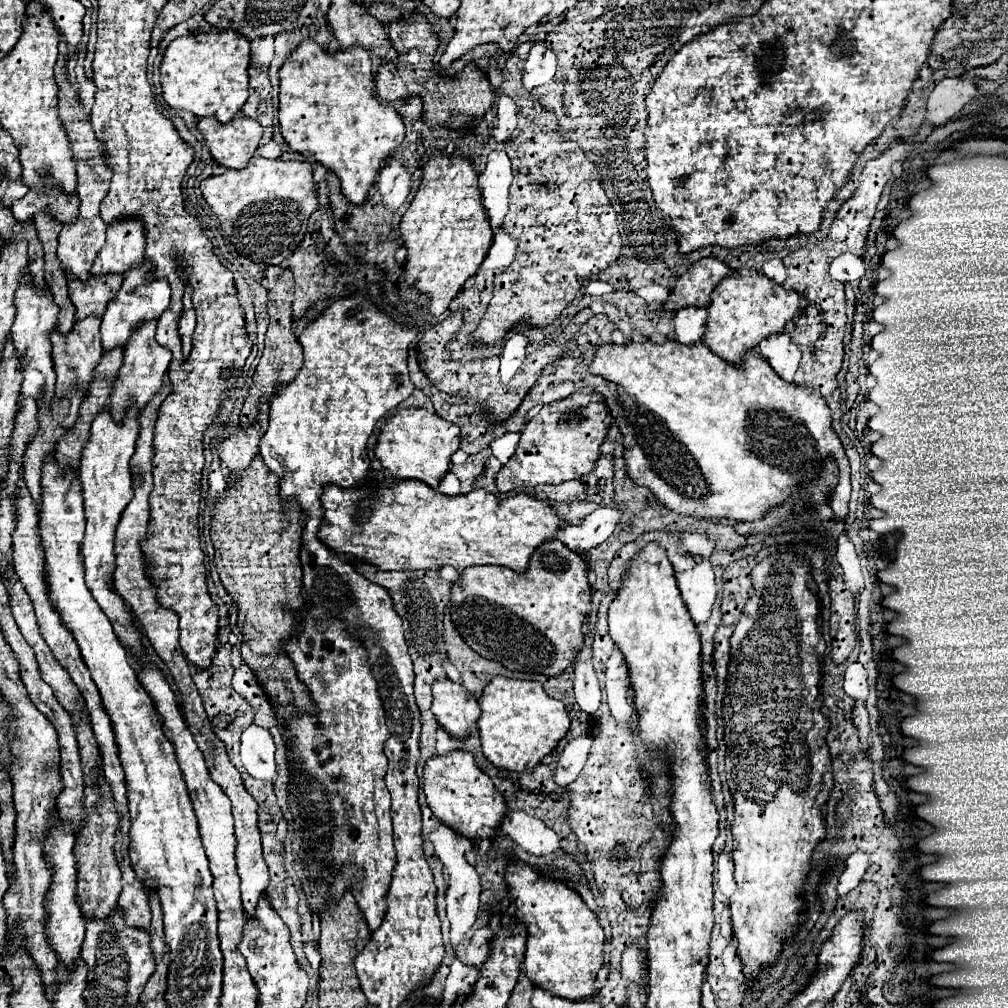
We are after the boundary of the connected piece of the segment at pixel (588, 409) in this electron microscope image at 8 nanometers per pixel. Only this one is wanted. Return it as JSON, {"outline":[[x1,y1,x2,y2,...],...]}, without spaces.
{"outline":[[575,392,559,402,551,402,541,406,541,410,525,424,525,430,521,432,519,446,515,454,509,458,509,462,497,472,497,488,499,492,511,492,515,488,523,486,539,486,539,484,561,484,565,480,575,480,587,472,591,472,601,456,601,444,607,436,607,420,609,408,605,404,605,396,601,392]]}

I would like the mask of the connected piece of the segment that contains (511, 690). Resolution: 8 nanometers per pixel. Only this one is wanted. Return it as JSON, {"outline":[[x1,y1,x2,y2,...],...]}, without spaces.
{"outline":[[495,676,479,698,481,718,477,722,481,750,497,768,511,772,529,772,555,750,569,730,569,716,563,702,545,694,543,686,533,680,513,680]]}

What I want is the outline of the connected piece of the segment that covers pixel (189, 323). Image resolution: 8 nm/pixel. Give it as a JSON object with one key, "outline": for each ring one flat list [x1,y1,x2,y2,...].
{"outline":[[187,288,185,296,183,296,183,318,179,324,179,332,181,332,181,340,183,340,183,354,187,356,191,352,191,336,193,336,193,328,195,328,195,312,191,306,191,288]]}

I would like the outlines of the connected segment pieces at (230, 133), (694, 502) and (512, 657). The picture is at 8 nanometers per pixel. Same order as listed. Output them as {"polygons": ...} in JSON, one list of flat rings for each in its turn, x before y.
{"polygons":[[[245,116,233,118,227,124,219,124,215,118,201,118,197,130,203,134,213,160,225,168,243,168,263,136,263,126]],[[667,340,665,344,653,344,653,342,631,342,627,346,617,346,617,344,603,344,597,348,595,358,589,366,591,374,599,374,605,380,617,382,619,384,619,402,621,402,621,412,617,416,617,424,623,432,623,444,625,444,625,462,627,462,627,474,631,476,631,480,635,480,641,486,647,486,655,492,657,500,667,506,673,512,679,512,683,516,691,516,697,520,735,520,735,522,753,522,753,520,761,520,767,510,783,504,787,498,791,498,793,494,797,494,805,482,811,482,815,478,819,478,823,462,827,458,833,458,837,468,839,468,839,482,837,486,829,492,827,498,827,506,833,510,835,514,835,522,841,522,847,518,849,514,849,494,851,494,851,484,849,484,849,460,845,456,843,444,839,442,837,434,831,428,831,410,827,408,823,396,819,396,819,392,815,388,803,388,803,386,795,386,795,384,787,384,785,380,781,380,781,376,767,364,767,360,763,360,757,352,747,352,745,356,745,364,743,366,731,366,725,360,721,360,717,354,713,354,703,342,695,344,695,346,683,346,681,342,671,342]],[[549,540,537,548,529,568,517,574,503,566,471,566,461,572,461,580,451,586,451,618,469,648,487,660,495,660,509,670,559,676,577,658,583,646,583,626,591,608,591,586,585,576,585,562,559,540]]]}

